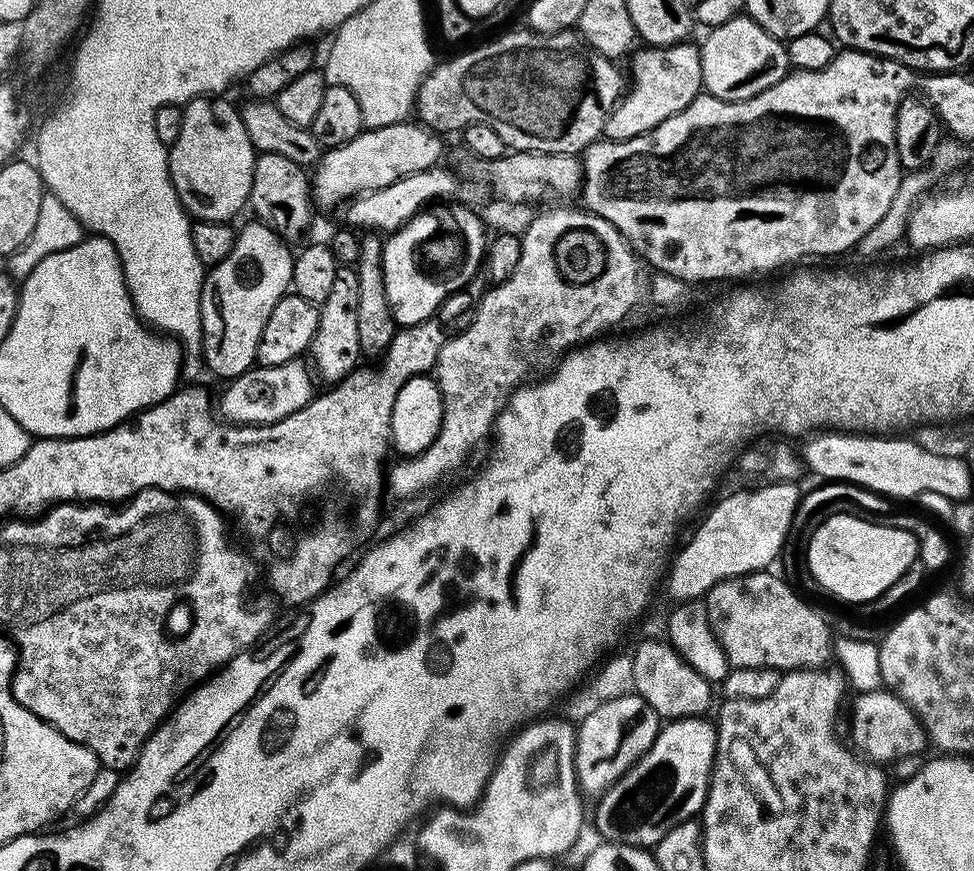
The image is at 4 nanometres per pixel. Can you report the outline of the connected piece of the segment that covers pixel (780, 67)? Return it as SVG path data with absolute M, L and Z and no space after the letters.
M747 14L735 16L730 22L711 29L705 36L708 37L699 49L704 79L702 88L707 95L720 100L754 98L790 71L787 47Z

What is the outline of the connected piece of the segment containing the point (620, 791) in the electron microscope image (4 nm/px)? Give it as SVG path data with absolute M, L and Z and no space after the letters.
M696 716L665 723L644 757L595 801L596 828L604 835L601 837L614 844L651 849L667 832L674 830L674 826L701 815L715 761L716 726L711 719Z

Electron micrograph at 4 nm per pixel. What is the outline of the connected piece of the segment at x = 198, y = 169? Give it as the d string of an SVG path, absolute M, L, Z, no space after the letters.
M196 96L183 107L182 120L173 144L169 145L168 173L171 184L189 215L201 222L229 223L244 207L247 207L253 186L253 166L256 151L250 142L239 109L222 96Z

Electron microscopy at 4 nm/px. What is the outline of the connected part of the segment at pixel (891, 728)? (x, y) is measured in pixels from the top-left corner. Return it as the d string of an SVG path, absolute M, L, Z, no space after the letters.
M864 690L861 696L852 700L852 713L848 716L848 728L852 731L850 744L865 760L881 766L889 766L895 760L904 760L907 756L916 756L925 747L929 747L928 733L924 730L924 723L916 717L916 712L908 707L906 701L894 692L887 690Z

